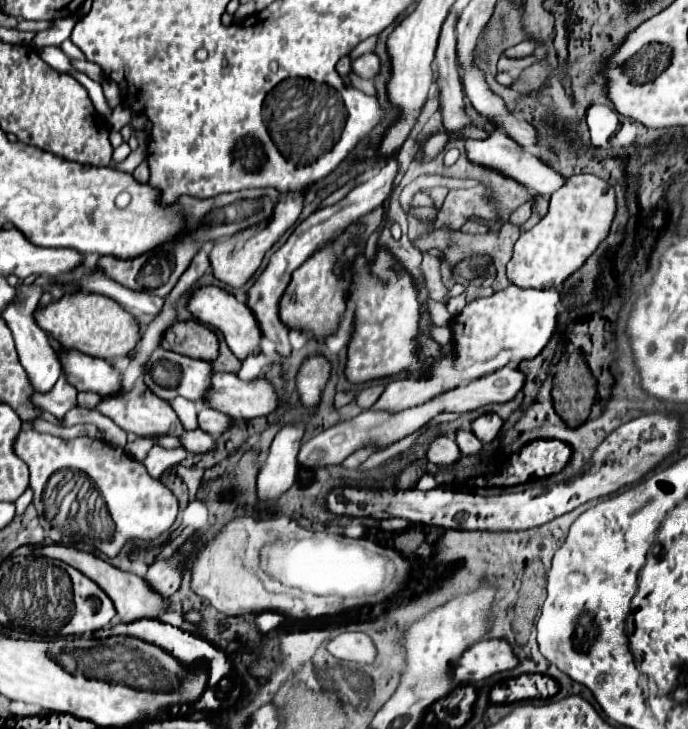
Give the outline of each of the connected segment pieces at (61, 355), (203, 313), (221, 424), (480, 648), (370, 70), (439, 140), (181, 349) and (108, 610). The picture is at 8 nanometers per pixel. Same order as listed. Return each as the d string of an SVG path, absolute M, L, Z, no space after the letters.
M61 348L57 352L63 376L77 390L91 390L99 396L109 396L119 390L119 370L107 360L81 354L79 350Z
M201 286L201 288L195 288L191 292L191 298L187 302L187 310L197 318L201 320L203 324L209 324L213 328L217 328L227 346L231 348L231 352L239 358L239 360L245 360L247 356L251 356L255 350L259 350L259 340L261 340L261 330L257 326L257 320L253 318L253 314L249 314L249 308L245 306L245 302L237 302L237 298L217 286Z
M203 408L203 410L199 412L199 416L197 416L197 422L199 422L199 428L201 428L203 432L211 434L213 438L217 438L217 436L221 436L221 434L229 428L231 418L225 416L225 414L221 414L221 412L217 412L217 410Z
M489 638L473 644L461 656L453 670L453 676L457 684L473 684L497 672L513 670L517 664L519 658L505 638Z
M363 54L361 58L353 60L353 72L357 72L363 78L373 80L379 74L379 58L375 54Z
M439 134L439 136L433 136L427 146L425 146L425 160L431 160L439 150L443 150L443 146L447 144L447 136L455 136L459 138L461 134Z
M195 320L169 326L161 338L161 348L199 360L215 360L219 354L217 336Z
M65 564L61 570L69 574L73 586L73 614L69 614L69 622L61 626L61 636L81 636L85 632L95 632L109 626L109 620L115 616L115 606L109 596L75 568Z

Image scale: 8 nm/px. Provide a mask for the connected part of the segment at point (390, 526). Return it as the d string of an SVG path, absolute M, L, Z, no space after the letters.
M393 518L393 520L381 520L381 522L379 522L379 528L387 530L387 532L401 532L401 530L405 530L407 526L409 526L409 522L403 520L403 518Z

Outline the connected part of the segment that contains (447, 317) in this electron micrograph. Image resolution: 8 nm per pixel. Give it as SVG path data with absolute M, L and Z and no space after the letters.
M432 299L424 303L424 310L437 326L448 325L453 319L445 305Z

